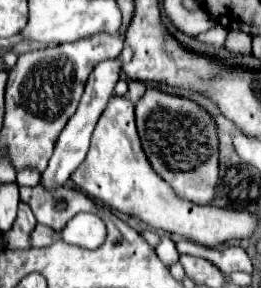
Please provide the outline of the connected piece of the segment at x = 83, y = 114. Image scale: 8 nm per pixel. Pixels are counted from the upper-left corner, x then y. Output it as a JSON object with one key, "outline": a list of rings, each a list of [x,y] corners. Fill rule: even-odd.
{"outline":[[[105,60],[105,62],[97,64],[95,70],[91,72],[91,76],[89,76],[89,80],[85,84],[85,92],[83,92],[83,98],[79,102],[77,114],[67,122],[67,128],[63,128],[63,132],[61,132],[57,144],[55,144],[55,152],[53,152],[53,156],[49,160],[49,166],[41,174],[41,186],[45,190],[61,188],[69,180],[69,176],[79,168],[79,164],[85,160],[91,132],[93,132],[99,116],[103,114],[103,108],[107,106],[107,100],[113,94],[113,86],[119,80],[119,72],[121,72],[121,60]]]}

